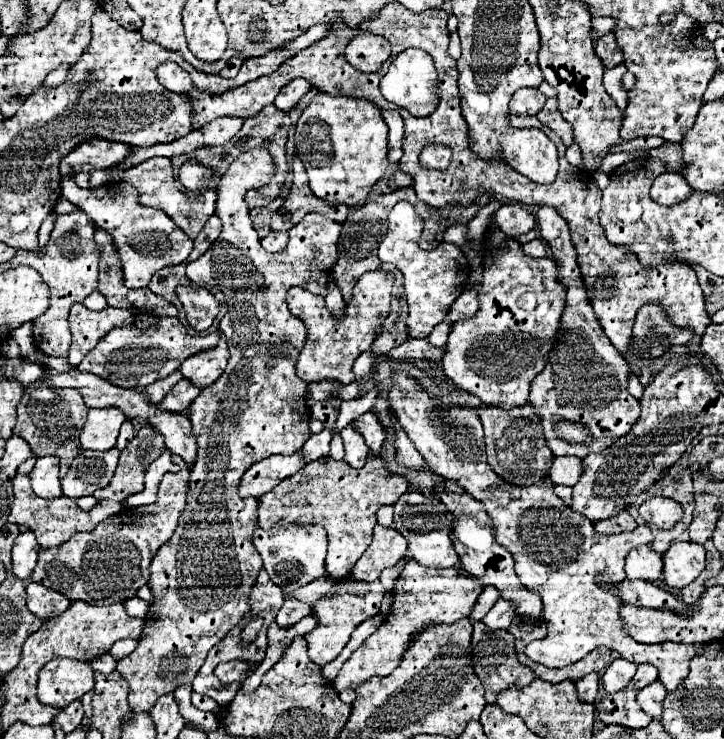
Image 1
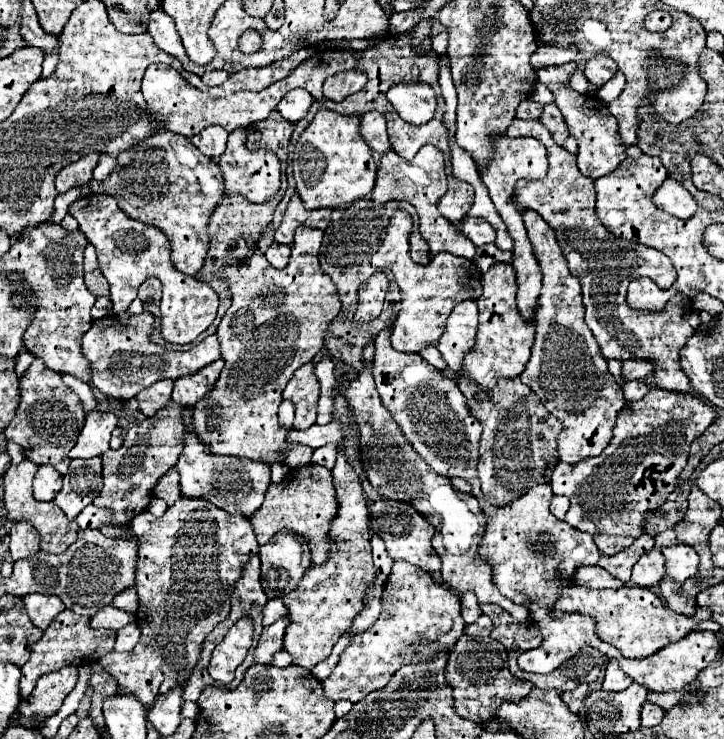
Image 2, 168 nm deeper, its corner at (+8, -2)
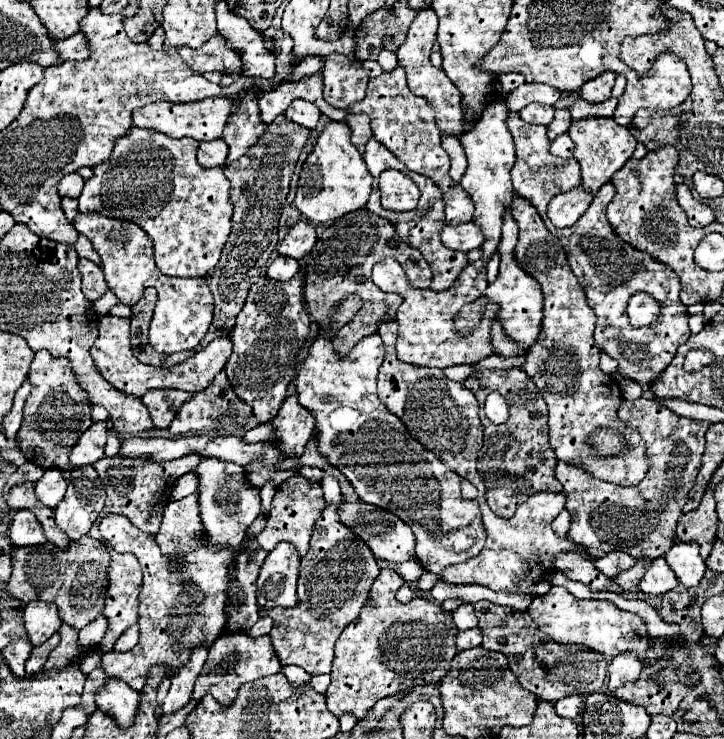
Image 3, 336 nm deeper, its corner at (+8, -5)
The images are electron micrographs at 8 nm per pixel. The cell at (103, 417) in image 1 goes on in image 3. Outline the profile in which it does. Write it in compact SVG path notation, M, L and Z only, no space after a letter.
M94 422L74 444L70 452L70 464L72 466L86 466L94 464L96 460L104 458L104 444L106 444L108 428L106 422Z

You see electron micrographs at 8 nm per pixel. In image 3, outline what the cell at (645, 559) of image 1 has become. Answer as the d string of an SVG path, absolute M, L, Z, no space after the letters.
M656 558L650 568L646 570L644 578L640 580L640 590L644 594L664 594L670 592L672 588L678 586L678 578L674 576L674 572L670 570L670 566L666 564L664 558Z

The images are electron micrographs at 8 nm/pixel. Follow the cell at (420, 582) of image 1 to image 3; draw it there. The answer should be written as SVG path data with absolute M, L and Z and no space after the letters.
M384 568L374 580L360 616L340 634L334 646L332 682L326 692L328 710L334 716L348 712L362 720L378 700L406 688L438 684L450 670L450 662L458 652L458 630L452 614L426 598L414 598L410 604L396 602L394 596L402 582L398 572Z

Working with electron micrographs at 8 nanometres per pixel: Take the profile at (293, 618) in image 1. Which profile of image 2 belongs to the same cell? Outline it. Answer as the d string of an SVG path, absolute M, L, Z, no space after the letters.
M280 617L276 623L270 625L270 629L264 629L262 635L260 635L260 643L256 647L256 663L262 663L262 665L270 665L272 661L272 655L276 651L282 649L282 641L284 641L284 631L286 631L286 625L288 625L288 617Z

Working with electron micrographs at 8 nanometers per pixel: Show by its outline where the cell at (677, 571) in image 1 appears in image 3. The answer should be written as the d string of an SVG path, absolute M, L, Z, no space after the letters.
M676 542L666 554L666 562L684 586L698 584L706 572L706 564L700 558L698 544L694 542L688 542L688 544Z

